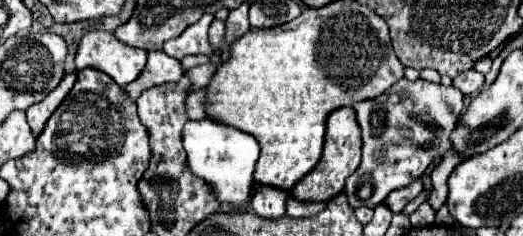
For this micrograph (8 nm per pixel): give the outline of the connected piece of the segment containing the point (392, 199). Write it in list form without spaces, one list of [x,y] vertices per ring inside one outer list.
[[[412,181],[412,185],[408,185],[408,189],[396,189],[396,193],[390,193],[384,199],[384,205],[392,211],[392,213],[402,213],[404,207],[422,191],[422,181]]]

